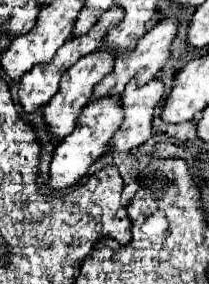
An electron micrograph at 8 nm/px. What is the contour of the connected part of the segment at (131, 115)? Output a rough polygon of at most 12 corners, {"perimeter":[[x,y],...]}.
{"perimeter":[[134,81],[122,91],[124,123],[110,149],[130,151],[150,139],[166,87]]}

